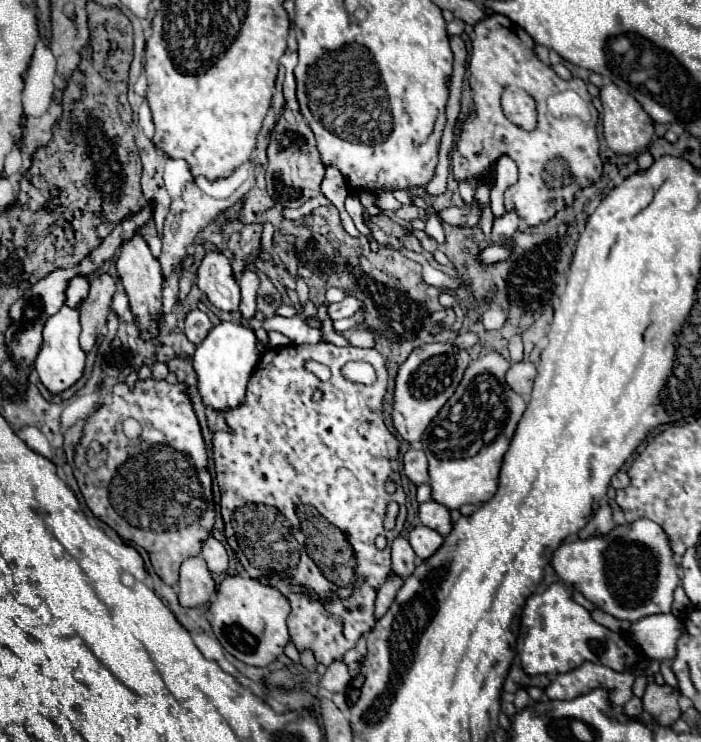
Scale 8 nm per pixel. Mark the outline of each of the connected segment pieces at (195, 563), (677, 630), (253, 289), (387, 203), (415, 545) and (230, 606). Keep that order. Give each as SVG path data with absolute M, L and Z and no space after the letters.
M201 556L187 558L179 572L179 602L185 608L203 606L215 594L215 580Z
M673 614L647 616L645 620L633 622L631 634L647 658L673 658L673 652L677 650L677 636L681 634L681 620Z
M245 268L243 272L237 274L237 282L241 286L241 314L243 318L249 318L255 314L255 298L257 298L257 288L259 288L259 276L251 268Z
M379 192L377 194L377 206L381 210L397 210L397 200L389 192Z
M415 526L409 534L409 542L411 542L411 548L415 550L417 558L419 560L427 560L441 544L443 544L443 536L433 530L433 528L427 528L427 526Z
M227 576L211 602L211 628L221 646L237 660L251 666L267 666L283 654L289 642L287 616L291 612L289 600L273 586L265 586L253 578Z

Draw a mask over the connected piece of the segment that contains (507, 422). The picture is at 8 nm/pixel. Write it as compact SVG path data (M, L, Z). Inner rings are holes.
M499 352L477 356L465 370L455 394L445 402L423 434L421 444L429 458L429 484L433 488L431 498L445 504L449 510L463 504L481 506L497 492L503 456L527 406L505 380L509 368L511 362L507 362Z

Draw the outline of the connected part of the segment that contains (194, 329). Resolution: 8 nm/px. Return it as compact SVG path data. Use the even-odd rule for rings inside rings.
M191 310L185 318L185 336L193 344L201 344L211 328L213 328L213 324L209 322L207 314L203 314L201 310Z

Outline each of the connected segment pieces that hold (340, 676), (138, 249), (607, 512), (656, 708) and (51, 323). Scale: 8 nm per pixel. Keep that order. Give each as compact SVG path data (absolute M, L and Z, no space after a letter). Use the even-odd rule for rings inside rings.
M335 660L335 662L327 668L325 676L321 676L321 686L327 688L327 690L331 690L331 692L335 692L335 690L345 692L349 680L351 680L351 674L349 674L349 670L347 670L347 664L345 664L343 660Z
M135 232L131 240L121 244L119 256L117 256L117 274L125 286L127 296L129 296L131 312L135 314L135 320L141 324L143 338L145 340L153 338L157 334L157 318L159 318L159 310L161 310L163 274L161 274L161 266L159 266L157 258L151 254L147 242L143 240L143 236L139 232Z
M603 504L593 518L579 530L579 538L589 538L589 536L603 536L605 532L611 532L611 528L615 526L613 522L613 510L609 504Z
M655 682L647 684L645 696L643 696L643 708L663 726L671 726L679 716L679 690L671 688L667 684L659 686Z
M63 304L57 314L49 316L49 320L43 326L43 344L35 358L35 370L37 370L43 386L53 394L67 390L83 376L85 352L79 346L79 332L81 332L79 310L69 308L67 304Z

